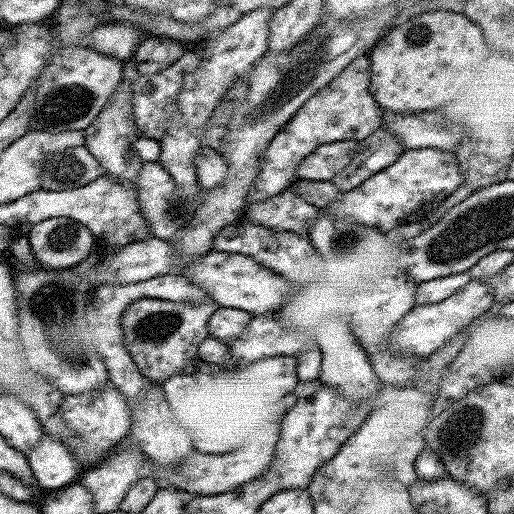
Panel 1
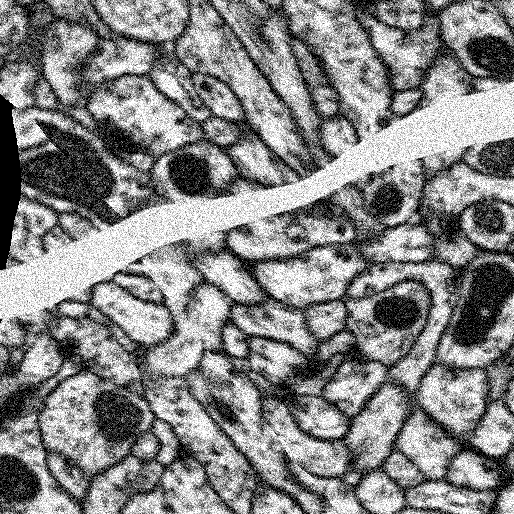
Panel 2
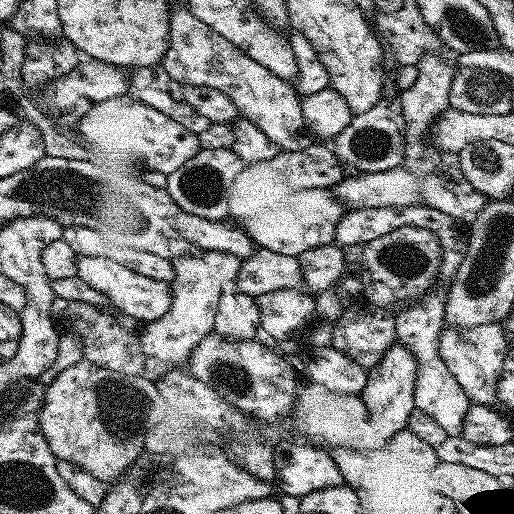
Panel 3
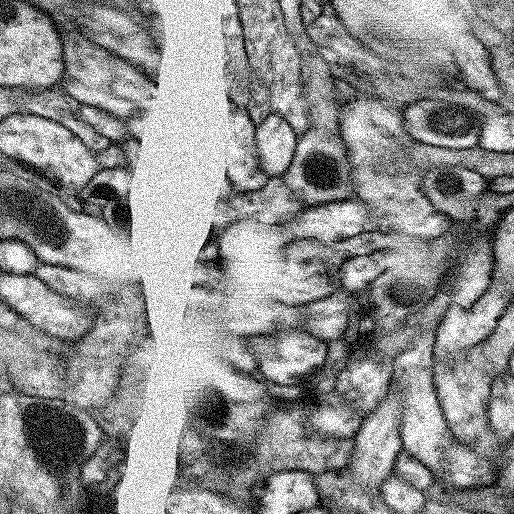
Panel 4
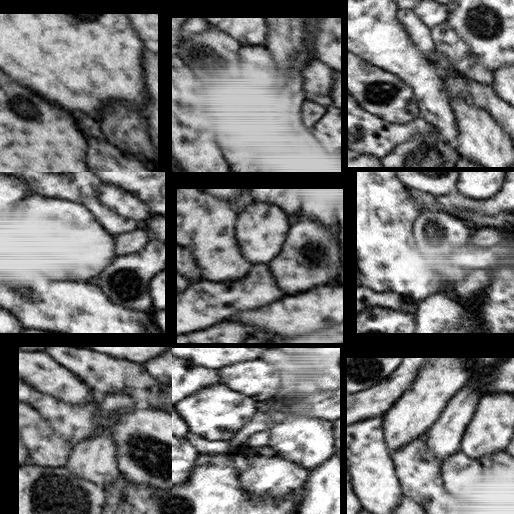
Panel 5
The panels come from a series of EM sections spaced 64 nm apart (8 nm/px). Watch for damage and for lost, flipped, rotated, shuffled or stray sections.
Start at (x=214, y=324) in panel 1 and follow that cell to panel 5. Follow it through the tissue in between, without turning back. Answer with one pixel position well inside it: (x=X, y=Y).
(x=256, y=378)

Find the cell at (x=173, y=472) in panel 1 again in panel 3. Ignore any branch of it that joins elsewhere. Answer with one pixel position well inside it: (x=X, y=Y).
(x=317, y=415)

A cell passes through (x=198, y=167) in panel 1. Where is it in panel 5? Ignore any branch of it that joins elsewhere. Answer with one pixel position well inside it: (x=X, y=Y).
(x=262, y=230)

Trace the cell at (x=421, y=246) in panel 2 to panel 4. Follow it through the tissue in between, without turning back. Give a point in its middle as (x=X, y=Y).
(x=321, y=225)

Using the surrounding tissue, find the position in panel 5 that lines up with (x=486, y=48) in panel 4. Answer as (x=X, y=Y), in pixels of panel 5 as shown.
(x=442, y=76)

